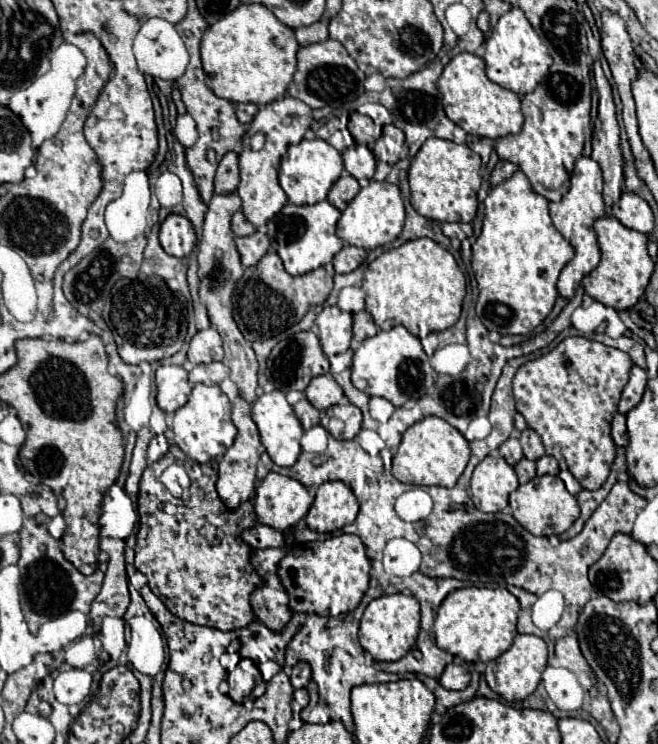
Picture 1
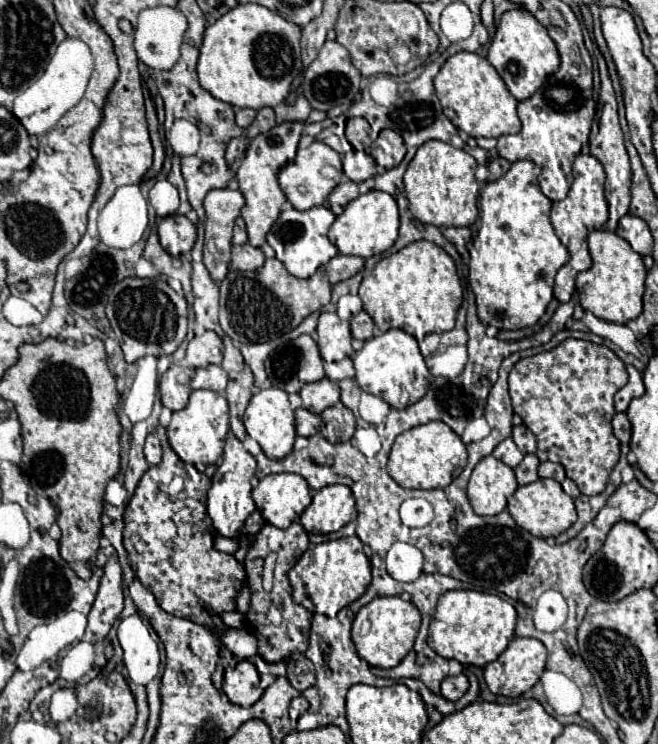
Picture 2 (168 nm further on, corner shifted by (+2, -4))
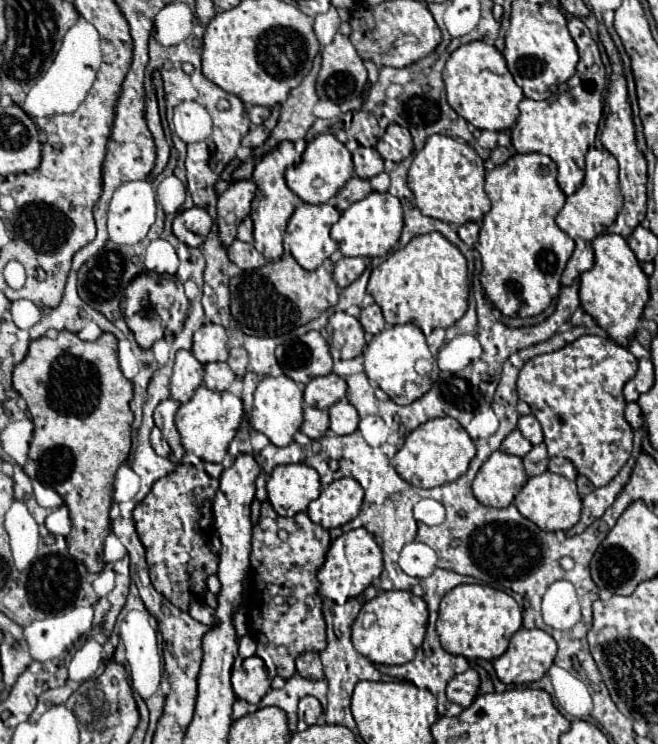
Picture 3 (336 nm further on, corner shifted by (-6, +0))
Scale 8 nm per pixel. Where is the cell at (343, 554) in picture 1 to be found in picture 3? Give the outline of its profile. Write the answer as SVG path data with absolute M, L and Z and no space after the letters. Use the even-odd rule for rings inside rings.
M352 529L348 533L342 533L338 539L332 541L326 559L322 567L318 569L318 581L320 581L320 597L338 605L344 605L348 599L358 597L380 573L382 573L382 551L374 537L364 529Z

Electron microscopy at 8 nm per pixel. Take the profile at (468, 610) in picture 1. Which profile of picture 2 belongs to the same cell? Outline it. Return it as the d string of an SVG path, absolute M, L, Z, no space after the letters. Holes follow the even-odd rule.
M470 589L448 591L438 599L436 611L430 621L430 637L434 651L444 659L456 659L462 665L484 667L486 663L500 657L508 647L508 641L514 637L516 627L516 609L510 601Z

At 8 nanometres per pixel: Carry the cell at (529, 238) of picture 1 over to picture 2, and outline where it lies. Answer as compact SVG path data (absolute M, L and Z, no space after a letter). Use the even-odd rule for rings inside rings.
M516 161L510 171L496 181L488 181L480 191L480 229L470 249L468 281L476 295L478 317L484 325L498 329L522 329L534 325L552 301L556 271L570 259L568 249L556 237L550 223L552 201L540 191L540 167L532 161Z

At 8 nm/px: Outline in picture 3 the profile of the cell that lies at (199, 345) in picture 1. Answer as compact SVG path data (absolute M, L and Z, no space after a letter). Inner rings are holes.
M204 323L194 333L194 357L200 363L212 363L212 361L226 361L228 359L228 335L222 325Z

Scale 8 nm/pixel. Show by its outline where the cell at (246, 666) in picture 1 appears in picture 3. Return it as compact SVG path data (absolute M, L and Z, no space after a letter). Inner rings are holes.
M256 655L244 659L242 667L232 671L232 687L238 699L258 703L270 689L270 677L264 661Z

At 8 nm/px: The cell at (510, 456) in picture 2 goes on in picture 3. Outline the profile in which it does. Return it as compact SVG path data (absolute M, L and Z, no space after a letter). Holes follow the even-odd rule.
M514 429L514 431L502 441L502 445L500 445L500 451L502 451L502 453L516 455L516 457L524 457L530 449L532 449L530 441L526 441L518 429Z

